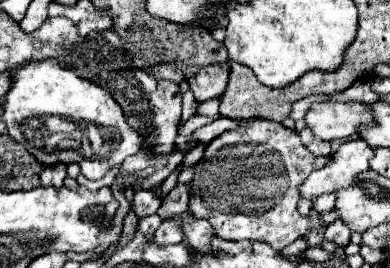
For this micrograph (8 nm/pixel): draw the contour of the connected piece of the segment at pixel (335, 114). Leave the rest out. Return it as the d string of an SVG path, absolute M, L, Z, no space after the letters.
M362 102L312 104L304 122L320 140L356 138L358 124L368 124L368 108Z

